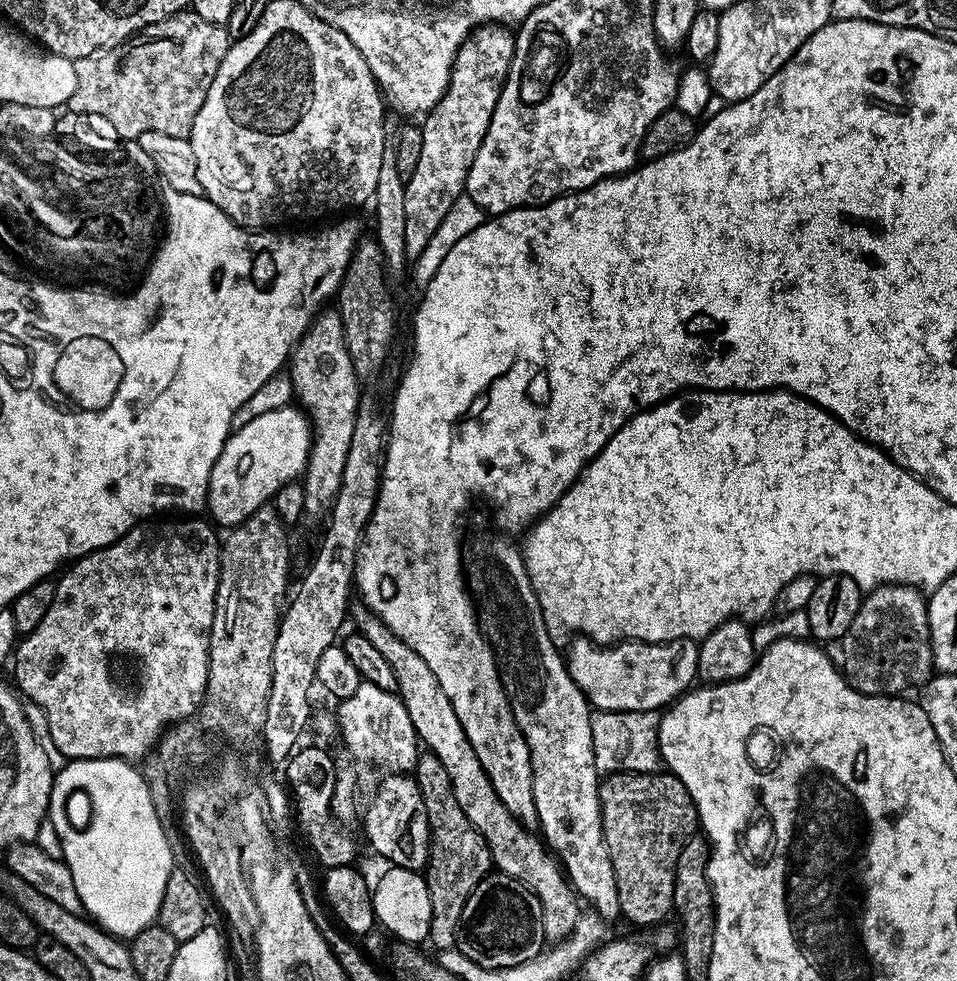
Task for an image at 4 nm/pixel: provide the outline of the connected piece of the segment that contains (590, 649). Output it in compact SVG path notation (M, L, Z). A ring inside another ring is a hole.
M576 638L569 644L572 645L568 652L566 648L566 663L570 678L584 691L589 705L602 712L655 712L679 700L698 680L696 671L700 650L694 640L669 640L666 644L644 644L640 640L630 640L600 647L595 640Z

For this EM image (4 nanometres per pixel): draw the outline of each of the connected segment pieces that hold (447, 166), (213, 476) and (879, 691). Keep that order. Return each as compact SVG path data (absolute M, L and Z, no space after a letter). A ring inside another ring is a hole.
M499 23L481 24L468 35L468 41L461 46L452 67L452 77L442 98L432 111L423 117L424 124L420 128L422 134L422 154L418 157L418 166L414 166L414 174L407 177L406 190L406 254L409 261L415 262L426 250L430 238L434 238L438 226L442 226L442 218L450 211L450 206L464 192L464 183L468 177L470 166L478 154L478 146L482 146L482 138L486 138L486 130L490 126L490 118L494 114L494 106L504 89L504 80L508 76L508 68L512 64L512 55L516 49L515 35L507 27Z
M296 406L270 410L270 414L261 414L259 418L254 418L254 422L246 422L246 426L235 429L224 443L222 454L214 462L210 474L206 508L209 513L212 511L211 519L217 525L235 526L265 507L283 484L291 484L303 477L311 445L312 425L307 415Z
M882 584L878 588L871 589L861 599L860 609L852 623L852 631L847 632L842 638L844 644L844 664L842 663L842 671L845 677L850 678L851 683L859 692L865 692L868 696L887 696L889 694L900 694L903 688L908 688L911 684L920 684L919 686L927 685L930 677L934 672L932 662L932 631L928 625L928 601L925 593L918 588L911 588L909 584Z

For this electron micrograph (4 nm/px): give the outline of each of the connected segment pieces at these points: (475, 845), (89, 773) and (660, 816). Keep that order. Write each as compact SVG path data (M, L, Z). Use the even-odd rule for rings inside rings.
M424 750L417 755L414 779L422 794L422 806L426 806L426 822L428 823L428 867L426 879L430 894L430 930L427 943L433 944L436 950L456 947L456 935L460 933L462 910L466 910L466 902L470 894L482 882L485 876L493 871L492 855L478 830L462 814L462 806L458 806L458 798L454 798L454 786L450 786L450 774L446 774L446 766L438 762L438 758L430 751Z
M69 760L61 772L55 773L47 819L54 824L64 847L63 861L72 871L80 907L95 923L117 938L134 938L157 923L174 855L151 802L147 782L129 761Z
M667 770L655 772L610 772L600 782L600 813L604 841L614 862L614 878L618 882L620 916L632 924L656 926L669 919L674 902L674 874L678 866L680 846L697 831L696 807L682 782Z

